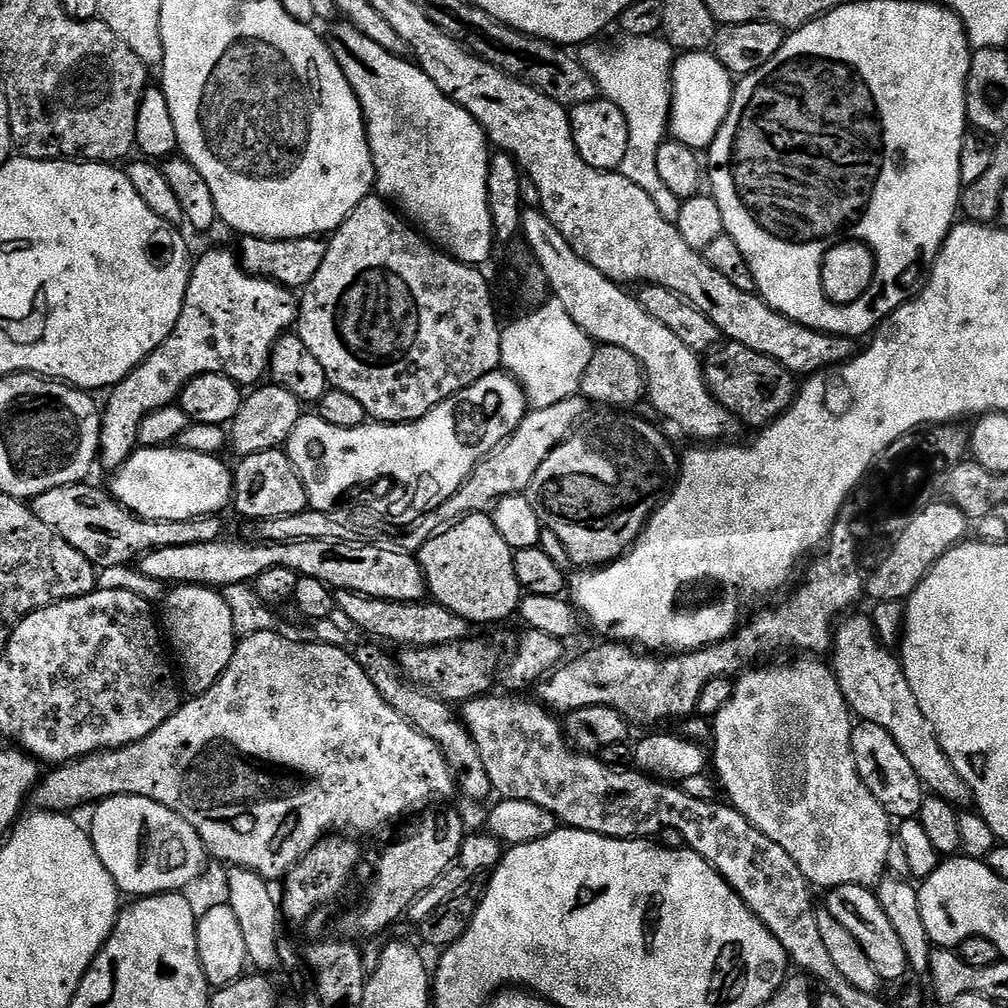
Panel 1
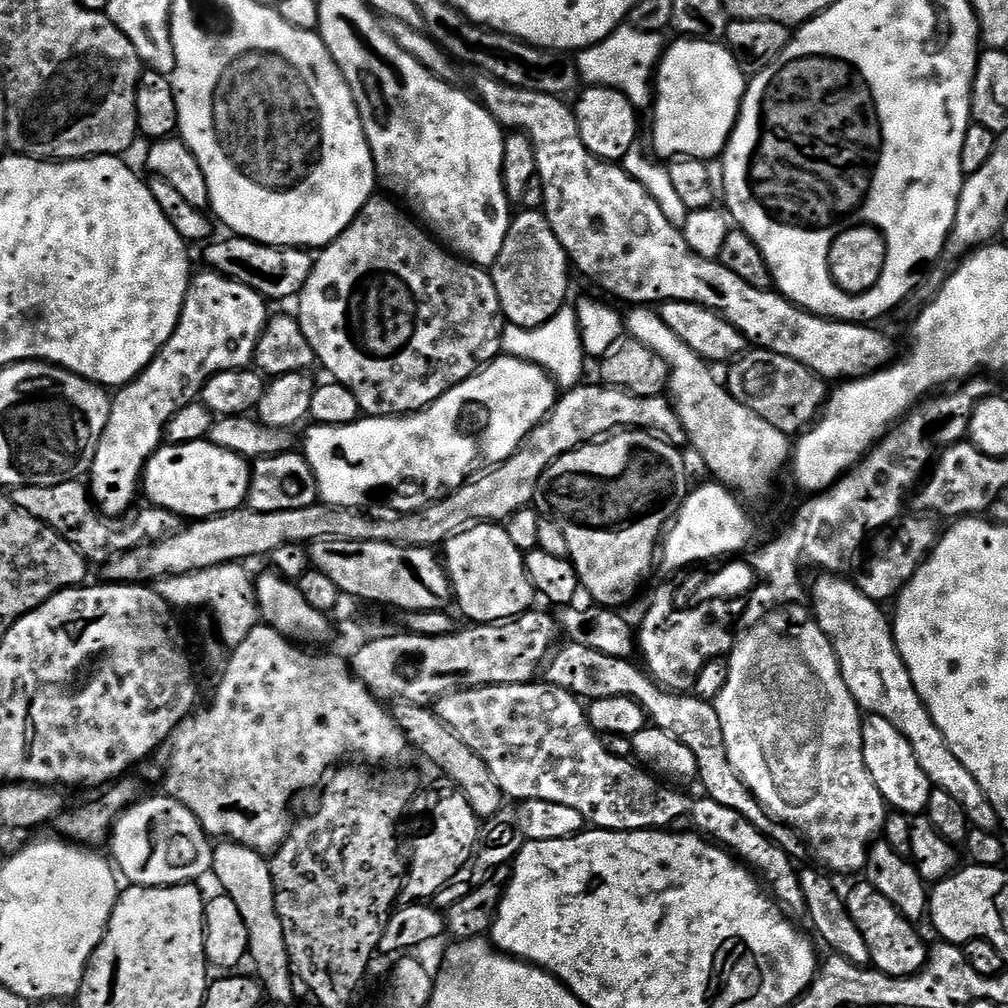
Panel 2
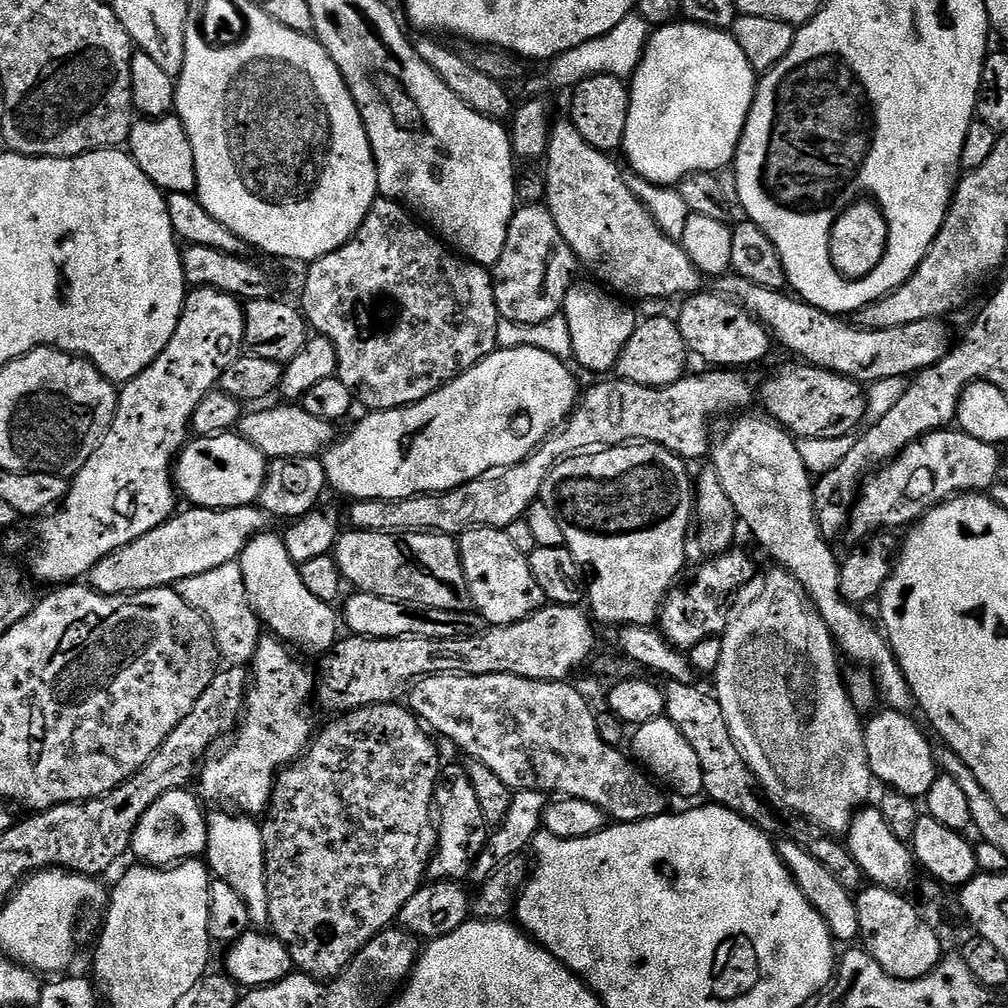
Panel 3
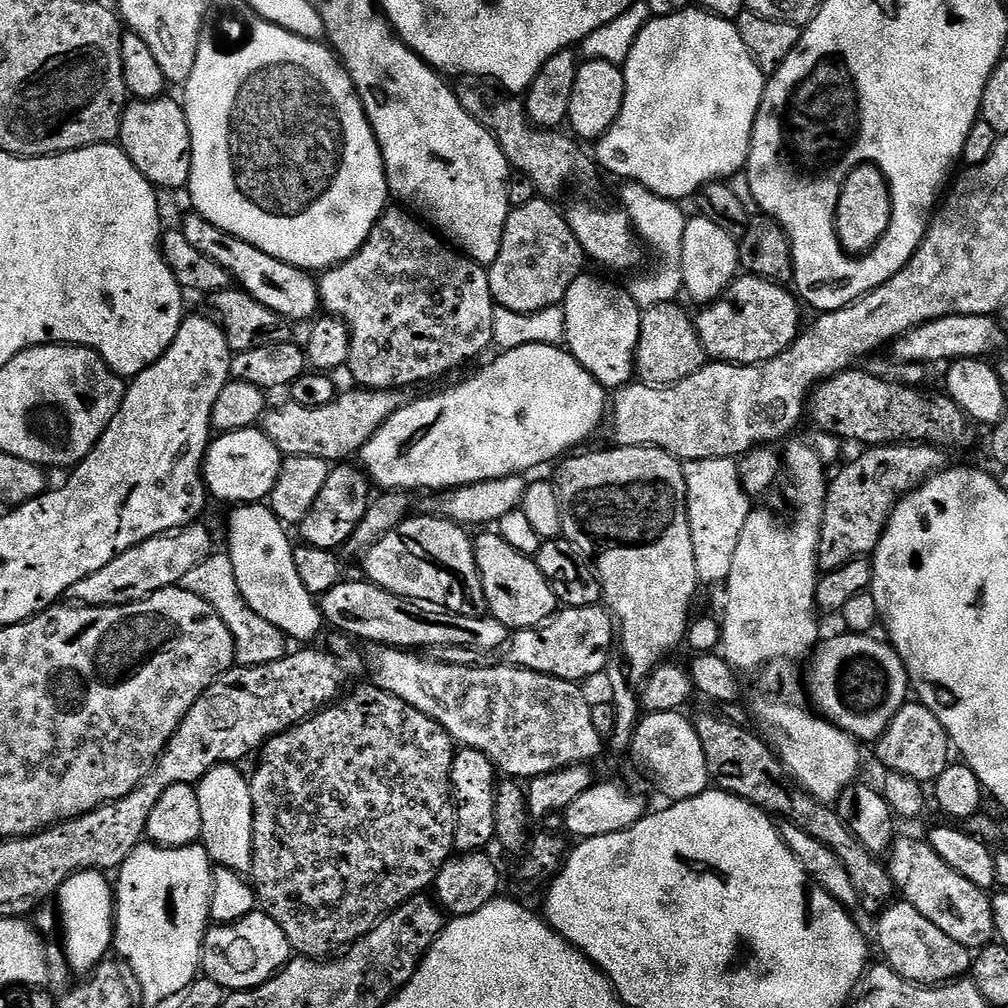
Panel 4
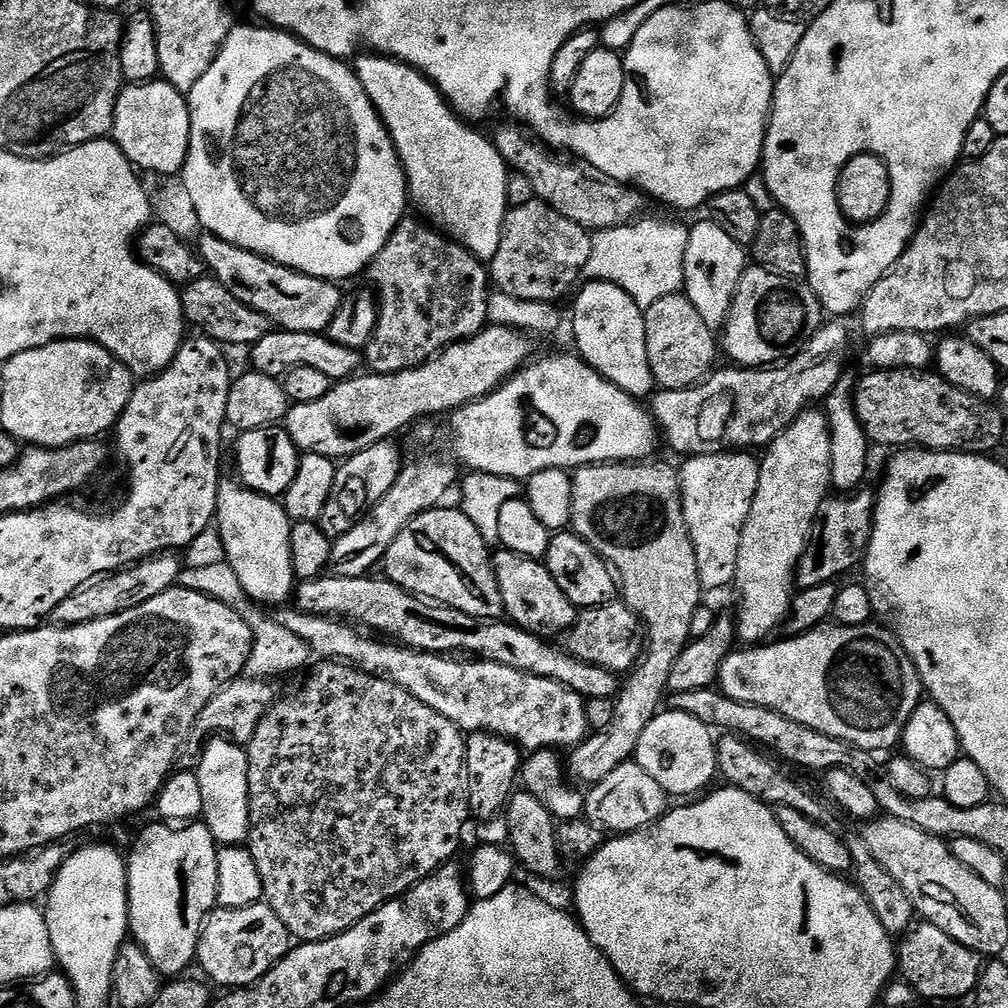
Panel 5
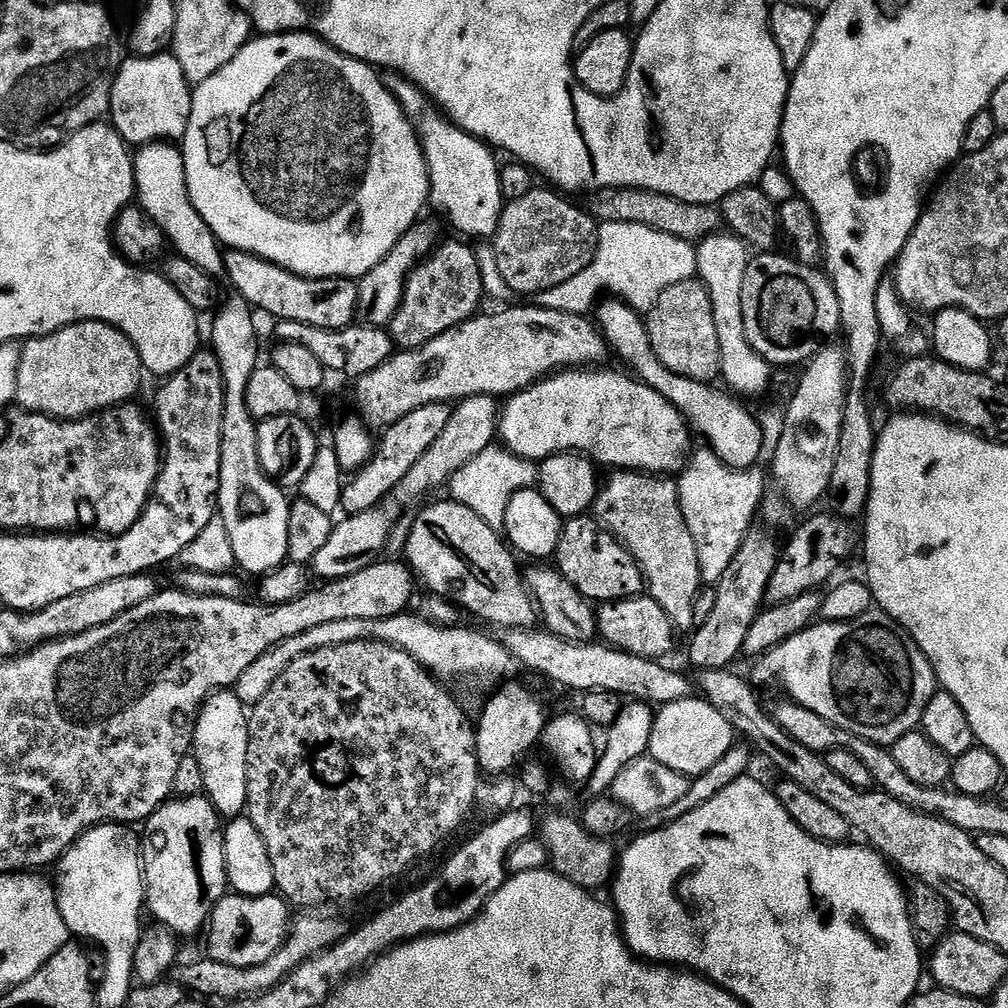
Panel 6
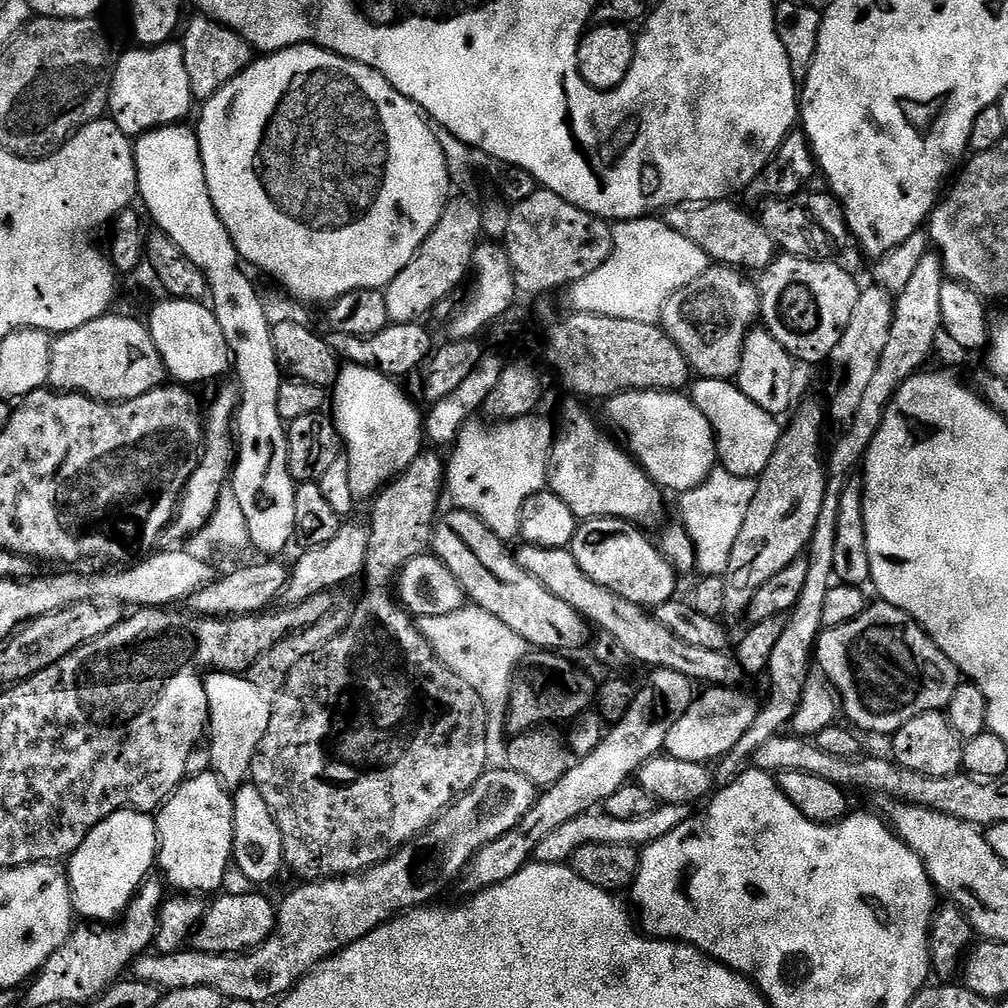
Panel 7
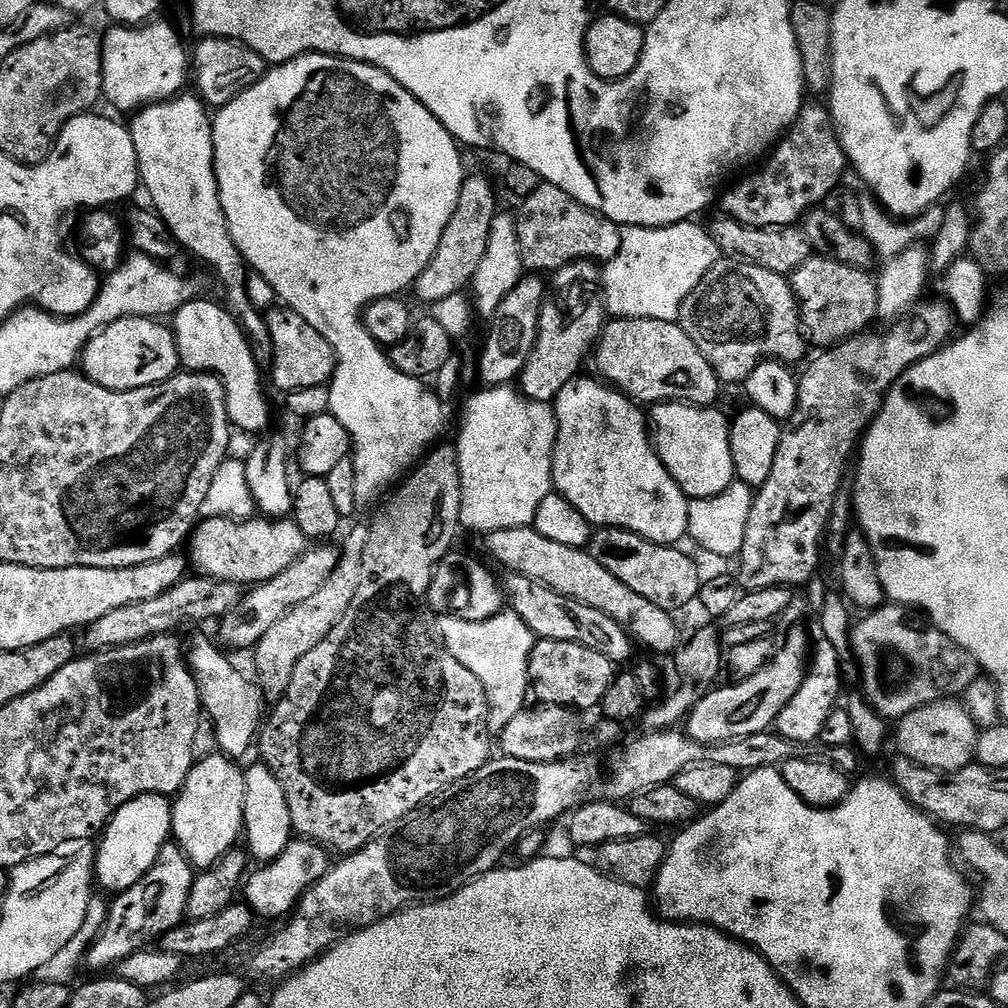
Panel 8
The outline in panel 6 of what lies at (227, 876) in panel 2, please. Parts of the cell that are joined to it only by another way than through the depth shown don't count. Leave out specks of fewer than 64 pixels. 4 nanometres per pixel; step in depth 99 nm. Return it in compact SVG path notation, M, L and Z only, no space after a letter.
M235 691L209 695L195 717L194 755L204 775L203 795L224 818L236 818L248 807L248 716Z

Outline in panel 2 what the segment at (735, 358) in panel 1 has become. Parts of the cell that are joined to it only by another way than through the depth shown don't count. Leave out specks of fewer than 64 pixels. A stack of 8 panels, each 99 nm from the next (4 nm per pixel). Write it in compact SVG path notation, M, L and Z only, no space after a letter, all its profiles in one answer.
M765 348L748 350L739 358L731 361L726 379L728 393L742 406L754 410L758 418L766 418L770 426L778 426L789 438L795 432L803 433L823 413L824 405L830 395L829 381L817 372L811 372L802 362L774 354Z

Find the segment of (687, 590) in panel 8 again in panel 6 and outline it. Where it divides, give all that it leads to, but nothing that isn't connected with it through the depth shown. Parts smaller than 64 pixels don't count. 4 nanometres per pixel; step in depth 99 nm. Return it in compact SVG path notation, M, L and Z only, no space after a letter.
M572 518L561 527L554 564L588 602L628 600L646 588L636 559L592 518Z

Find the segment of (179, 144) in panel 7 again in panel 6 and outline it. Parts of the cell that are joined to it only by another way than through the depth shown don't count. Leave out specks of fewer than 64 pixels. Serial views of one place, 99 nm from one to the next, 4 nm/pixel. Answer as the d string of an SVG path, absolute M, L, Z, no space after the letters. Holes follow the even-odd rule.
M168 142L145 145L135 153L132 173L136 179L135 195L139 207L143 208L148 219L163 230L167 243L172 244L185 260L198 266L206 275L213 278L224 276L224 252L215 234L192 205L184 169L184 153L179 147ZM233 295L215 313L216 321L212 324L211 351L216 353L222 366L224 379L224 421L222 422L222 454L220 455L220 495L218 497L218 517L225 523L230 546L241 573L249 572L255 578L263 578L276 571L288 560L288 510L290 500L285 489L270 476L264 475L260 465L260 447L258 446L258 424L252 419L246 406L246 388L250 378L256 373L256 324L252 321L253 309L241 296Z

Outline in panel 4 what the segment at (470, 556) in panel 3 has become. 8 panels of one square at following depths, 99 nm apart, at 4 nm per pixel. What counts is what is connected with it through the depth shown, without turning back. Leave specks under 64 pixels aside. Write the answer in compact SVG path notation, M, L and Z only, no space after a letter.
M495 531L481 532L484 533L475 537L472 549L489 615L513 631L544 624L560 606L554 590L550 590L550 582L546 582L546 574L542 574L533 557L514 550L514 546L510 546L510 542L503 540Z

